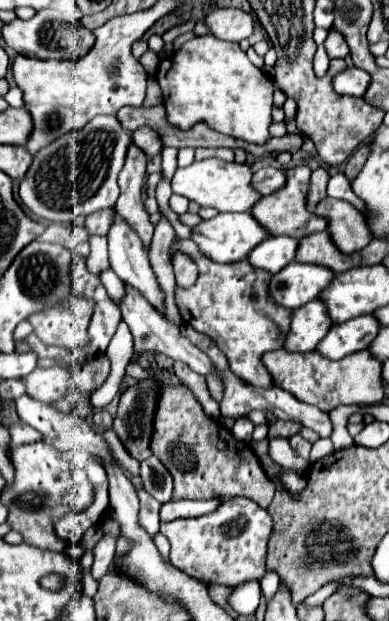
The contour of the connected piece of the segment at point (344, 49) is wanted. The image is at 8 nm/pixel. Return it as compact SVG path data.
M334 29L328 31L328 39L324 41L324 47L326 47L326 53L330 55L330 59L334 59L334 57L342 57L344 59L348 55L348 45L346 45L344 37Z

